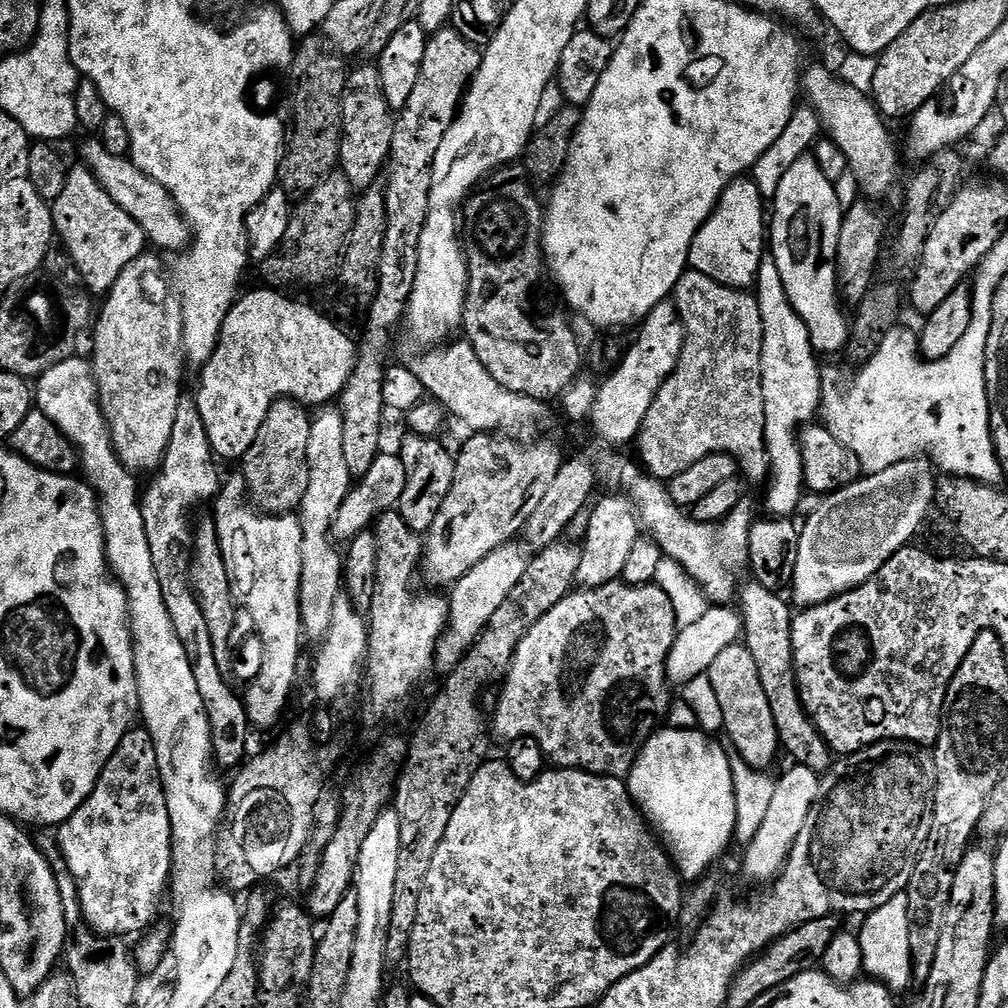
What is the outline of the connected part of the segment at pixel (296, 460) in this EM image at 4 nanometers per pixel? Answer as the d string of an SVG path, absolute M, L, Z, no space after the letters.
M278 400L270 407L254 444L242 459L242 475L248 484L248 495L259 511L265 514L292 514L299 509L302 498L306 498L306 486L310 486L306 446L311 425L309 409L296 400Z

